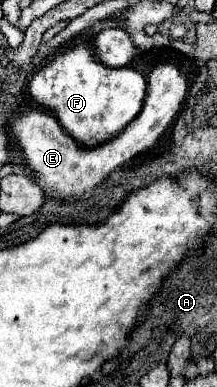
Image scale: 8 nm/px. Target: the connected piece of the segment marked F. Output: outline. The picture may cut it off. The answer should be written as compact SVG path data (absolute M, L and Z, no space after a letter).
M77 38L77 42L55 54L35 76L29 80L29 94L47 112L51 112L59 124L83 146L97 146L129 124L143 106L147 82L141 72L125 68L109 68L97 60L89 42Z

